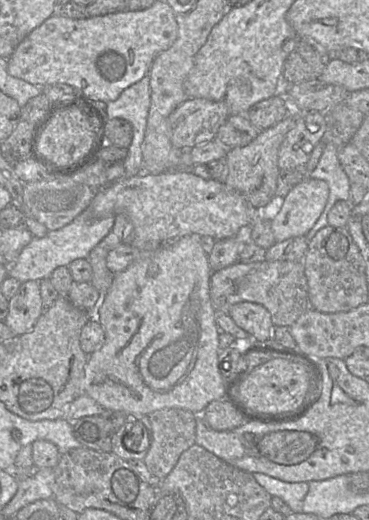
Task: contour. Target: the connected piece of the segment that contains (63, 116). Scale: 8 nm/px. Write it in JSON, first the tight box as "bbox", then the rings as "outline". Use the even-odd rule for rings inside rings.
{"bbox":[37,107,97,165],"outline":[[[79,107],[58,112],[42,132],[37,148],[57,165],[75,162],[92,149],[97,131],[91,116]]]}

